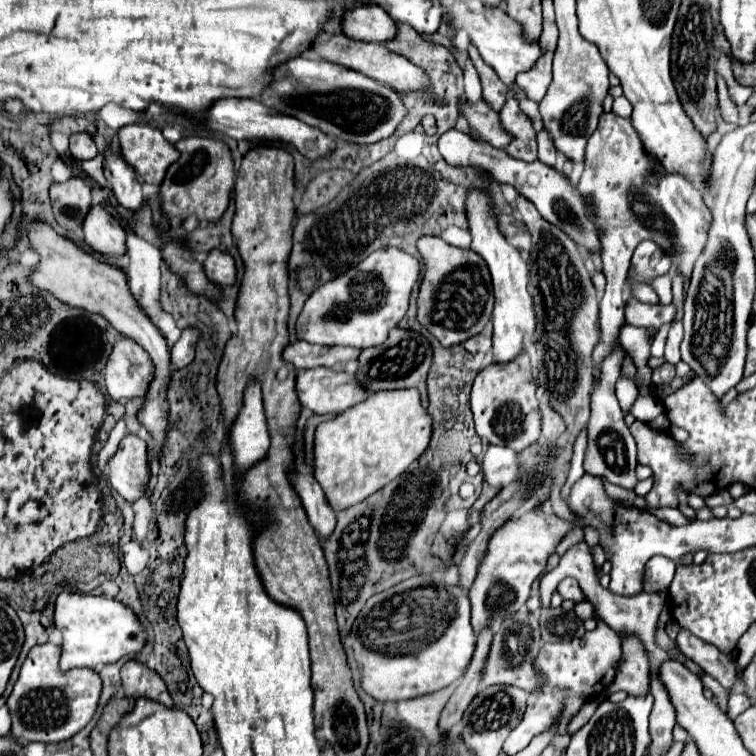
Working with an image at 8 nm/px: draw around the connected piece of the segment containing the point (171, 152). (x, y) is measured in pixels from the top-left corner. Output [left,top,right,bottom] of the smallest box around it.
[118,125,178,185]

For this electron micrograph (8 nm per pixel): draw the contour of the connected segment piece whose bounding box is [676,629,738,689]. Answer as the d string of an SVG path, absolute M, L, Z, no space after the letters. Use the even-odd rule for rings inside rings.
M680 629L676 639L680 651L690 657L694 663L698 663L708 675L712 675L722 687L732 689L736 683L736 667L728 655L724 655L720 649L708 645L702 639L696 639L692 633Z

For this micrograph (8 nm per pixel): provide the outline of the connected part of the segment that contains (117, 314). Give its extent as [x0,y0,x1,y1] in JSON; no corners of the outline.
[28,219,172,471]

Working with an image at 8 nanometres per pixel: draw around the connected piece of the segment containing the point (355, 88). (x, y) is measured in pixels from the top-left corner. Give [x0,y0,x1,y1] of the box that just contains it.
[262,57,408,145]

